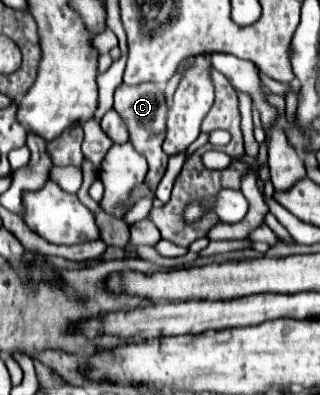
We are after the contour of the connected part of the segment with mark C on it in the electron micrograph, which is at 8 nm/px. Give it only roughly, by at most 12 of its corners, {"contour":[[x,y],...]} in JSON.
{"contour":[[155,83],[115,89],[113,109],[149,163],[155,191],[167,169],[169,103]]}

